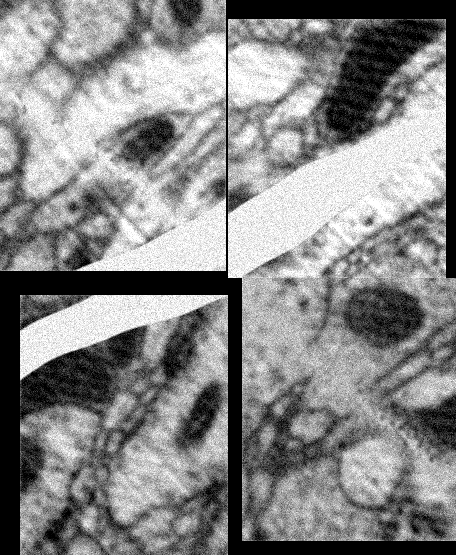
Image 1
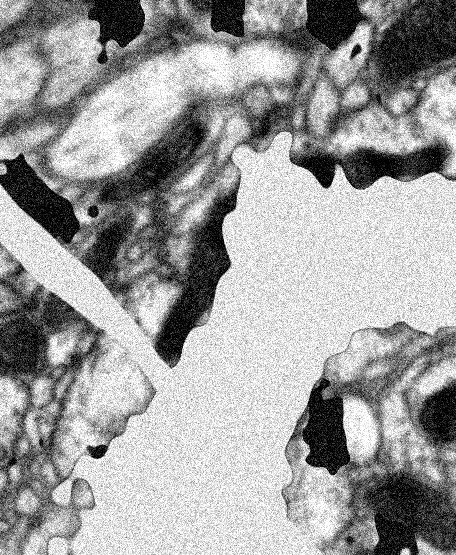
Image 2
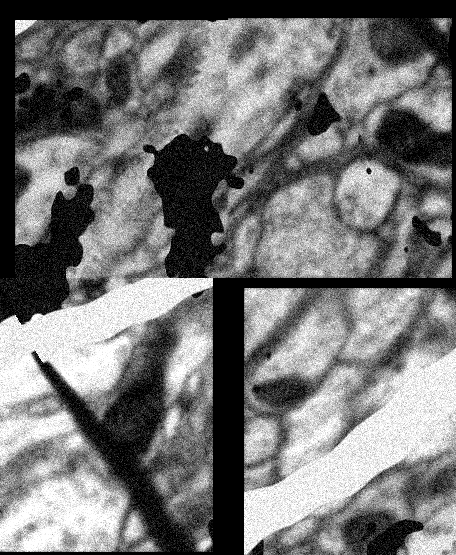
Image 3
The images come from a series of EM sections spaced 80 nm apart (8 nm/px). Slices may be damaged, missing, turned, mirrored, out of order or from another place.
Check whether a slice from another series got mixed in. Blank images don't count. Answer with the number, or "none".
none

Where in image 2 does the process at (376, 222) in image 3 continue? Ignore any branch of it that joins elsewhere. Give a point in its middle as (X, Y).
(355, 431)

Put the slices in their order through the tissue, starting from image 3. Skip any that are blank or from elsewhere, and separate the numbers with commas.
3, 1, 2

